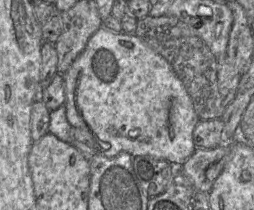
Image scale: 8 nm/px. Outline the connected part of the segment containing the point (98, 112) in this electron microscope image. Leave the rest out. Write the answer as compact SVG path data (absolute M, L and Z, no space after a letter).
M101 26L89 39L85 49L75 59L69 70L62 76L65 81L65 108L67 121L72 127L90 134L97 144L97 153L99 152L107 158L114 158L121 152L127 152L133 157L151 156L157 159L166 160L172 164L183 165L196 151L197 148L193 142L193 133L200 118L194 110L190 95L168 61L147 46L135 34L113 33Z

